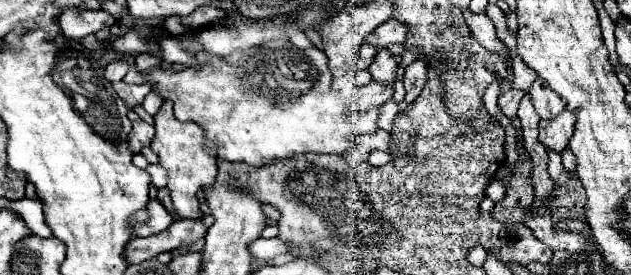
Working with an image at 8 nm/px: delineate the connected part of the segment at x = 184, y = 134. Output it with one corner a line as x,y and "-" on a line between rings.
170,99
162,103
160,111
154,115
154,127
156,135
152,139
152,149
158,153
160,165
168,169
168,189
172,203
178,211
178,217
202,217
200,213
200,201
198,191
206,185
210,185
216,179
216,157
214,157
214,143
206,139
206,133
202,131
198,123
182,123
172,113

